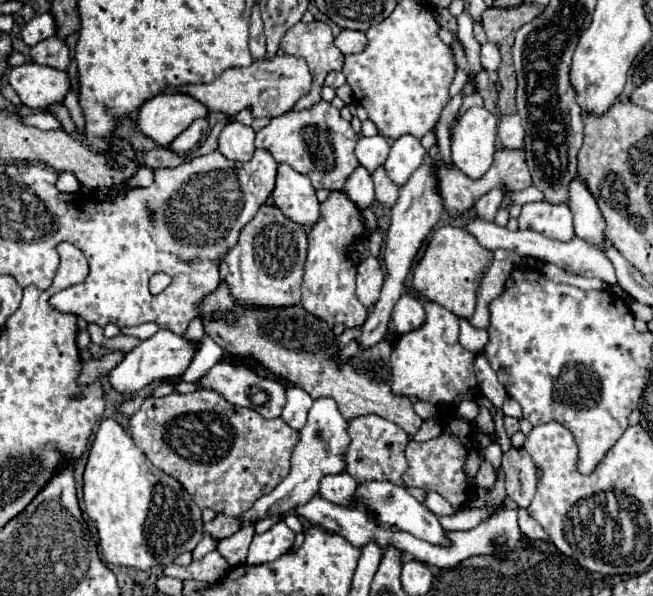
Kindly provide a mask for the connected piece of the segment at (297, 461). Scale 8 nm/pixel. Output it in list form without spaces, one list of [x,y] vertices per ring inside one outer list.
[[[316,399],[308,411],[308,421],[300,429],[300,439],[292,451],[292,467],[288,477],[268,495],[254,503],[250,511],[242,515],[242,521],[260,521],[268,515],[280,515],[296,509],[300,503],[306,503],[320,489],[320,479],[324,475],[340,475],[346,471],[346,453],[348,453],[348,421],[340,415],[332,399]]]

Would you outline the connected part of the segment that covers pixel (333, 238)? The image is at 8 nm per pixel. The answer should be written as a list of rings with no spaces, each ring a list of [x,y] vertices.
[[[332,191],[330,197],[320,207],[320,219],[314,223],[308,233],[308,257],[304,265],[304,283],[302,283],[302,307],[324,319],[330,327],[342,323],[346,329],[362,327],[368,317],[368,309],[358,301],[356,289],[356,259],[348,255],[348,249],[354,241],[366,237],[366,225],[360,209],[352,203],[346,193]]]

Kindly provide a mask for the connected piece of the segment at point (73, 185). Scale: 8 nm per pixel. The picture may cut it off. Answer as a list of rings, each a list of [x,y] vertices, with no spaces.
[[[64,171],[64,173],[60,173],[58,189],[64,193],[76,193],[80,189],[80,181],[70,171]]]

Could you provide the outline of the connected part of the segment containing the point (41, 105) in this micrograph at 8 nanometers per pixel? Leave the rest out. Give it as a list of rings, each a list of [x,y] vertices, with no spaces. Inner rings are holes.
[[[22,65],[10,71],[8,83],[30,109],[46,109],[52,103],[62,103],[70,87],[70,75],[44,65]]]

